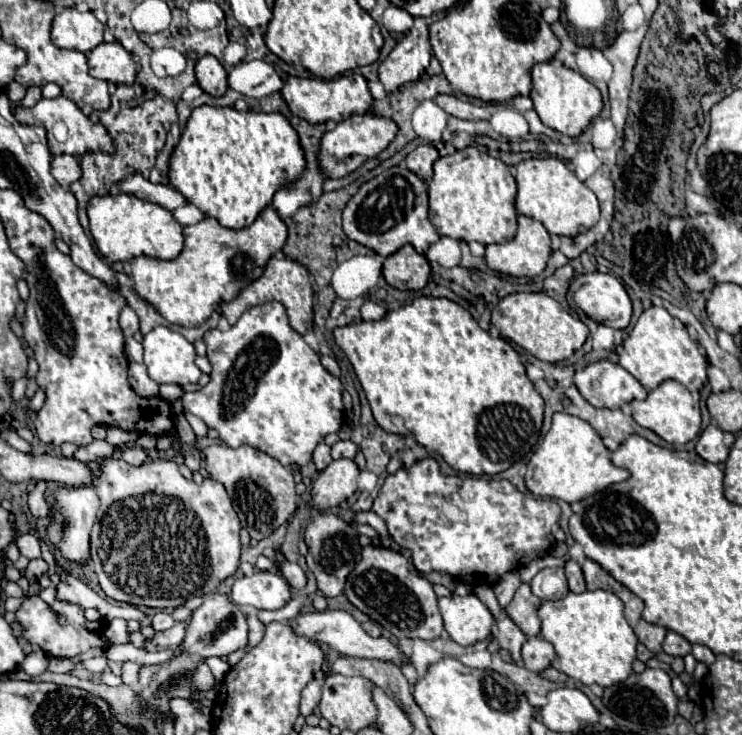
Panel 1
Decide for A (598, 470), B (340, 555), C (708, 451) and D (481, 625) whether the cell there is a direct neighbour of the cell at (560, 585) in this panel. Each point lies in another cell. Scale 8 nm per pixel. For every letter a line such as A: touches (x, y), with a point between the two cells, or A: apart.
A: apart
B: apart
C: apart
D: apart

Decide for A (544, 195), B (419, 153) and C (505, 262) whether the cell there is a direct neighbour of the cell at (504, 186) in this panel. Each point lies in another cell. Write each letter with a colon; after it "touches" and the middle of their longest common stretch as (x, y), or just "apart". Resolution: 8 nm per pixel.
A: touches (516, 192)
B: touches (432, 169)
C: touches (506, 240)

